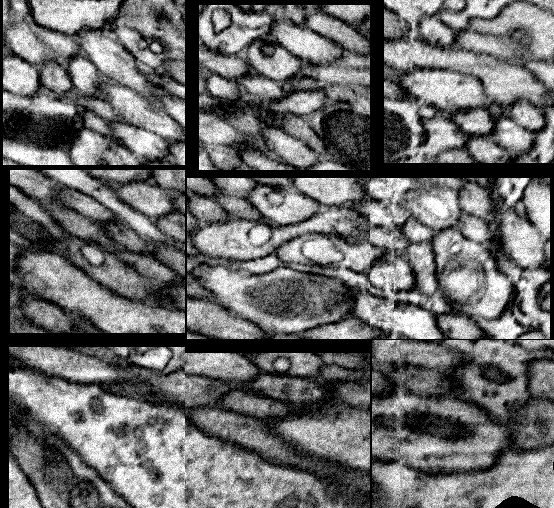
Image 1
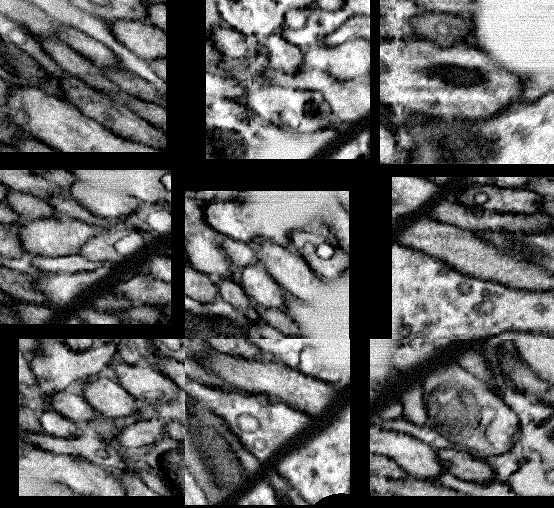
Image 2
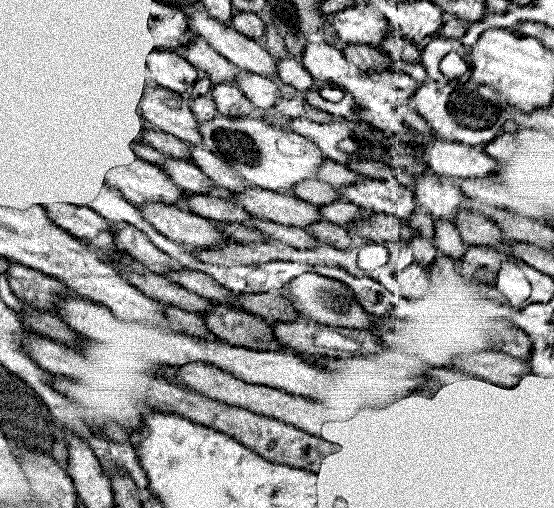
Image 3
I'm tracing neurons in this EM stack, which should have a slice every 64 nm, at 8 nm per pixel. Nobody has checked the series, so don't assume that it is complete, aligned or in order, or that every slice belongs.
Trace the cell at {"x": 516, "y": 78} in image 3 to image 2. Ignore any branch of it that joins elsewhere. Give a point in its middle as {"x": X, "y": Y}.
{"x": 356, "y": 59}

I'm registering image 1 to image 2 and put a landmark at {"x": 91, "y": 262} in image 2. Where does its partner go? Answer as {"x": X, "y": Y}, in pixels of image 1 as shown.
{"x": 277, "y": 267}

